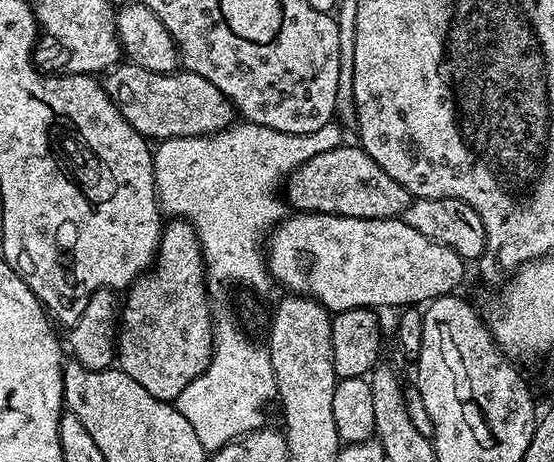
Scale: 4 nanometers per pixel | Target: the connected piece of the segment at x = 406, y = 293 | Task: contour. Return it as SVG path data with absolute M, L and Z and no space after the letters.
M292 213L284 217L272 229L265 243L267 268L272 279L284 286L284 291L299 294L303 298L314 298L328 312L340 310L365 310L379 306L415 308L432 298L442 298L456 293L463 282L465 259L453 248L421 236L417 228L409 228L402 217L385 220L365 220L353 216L332 214Z

